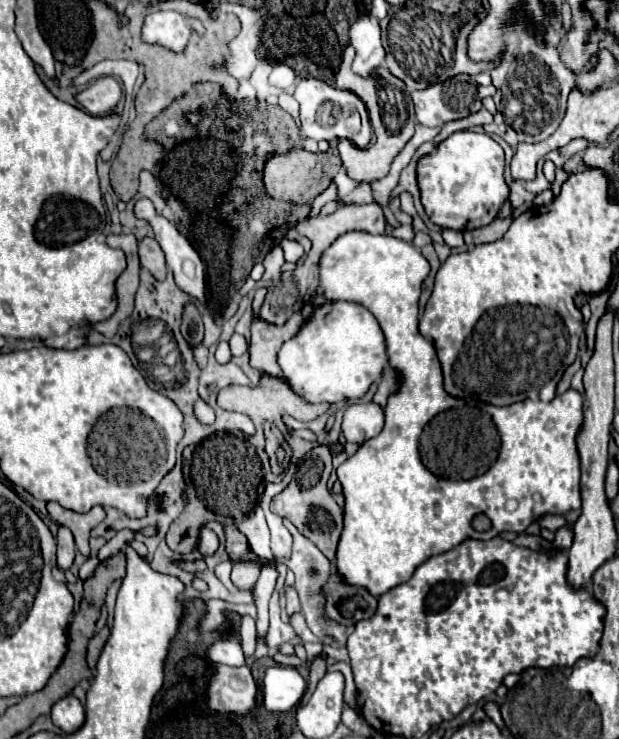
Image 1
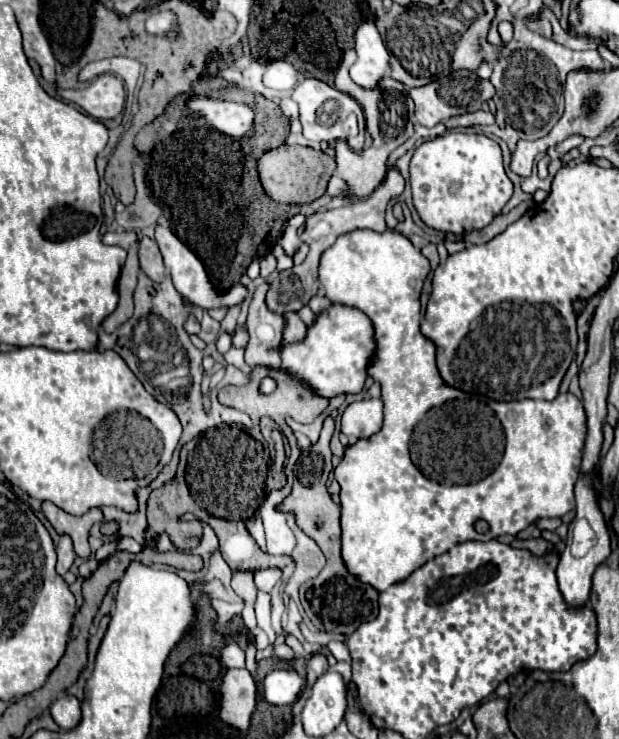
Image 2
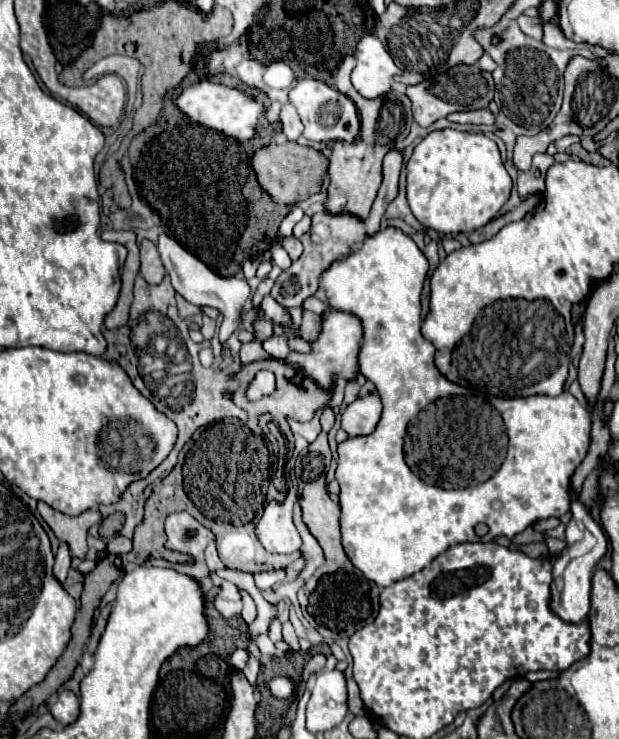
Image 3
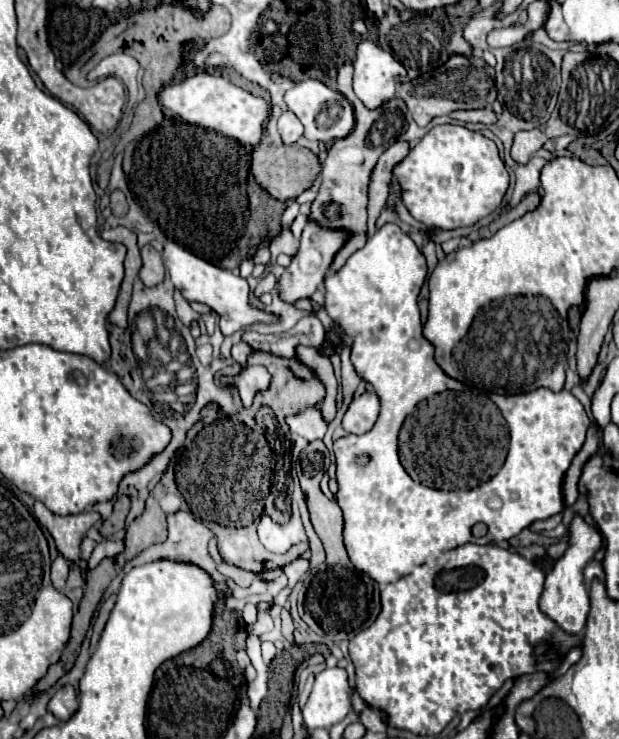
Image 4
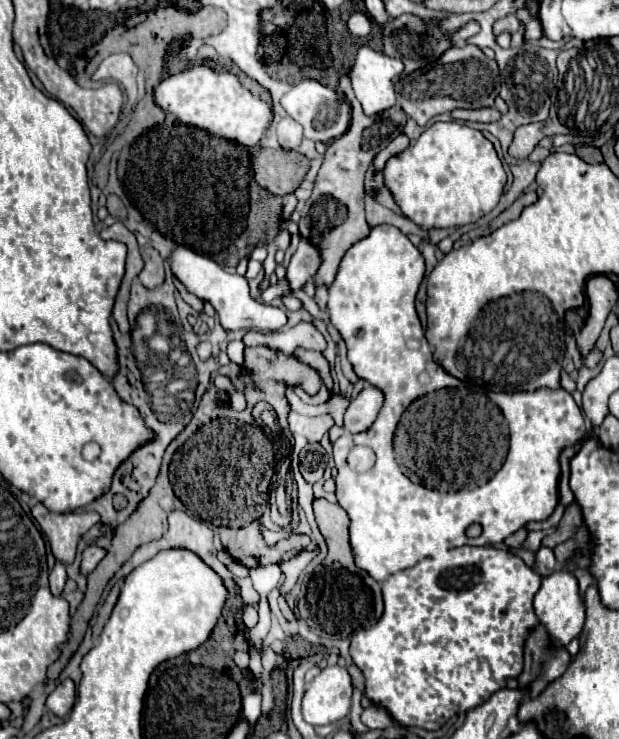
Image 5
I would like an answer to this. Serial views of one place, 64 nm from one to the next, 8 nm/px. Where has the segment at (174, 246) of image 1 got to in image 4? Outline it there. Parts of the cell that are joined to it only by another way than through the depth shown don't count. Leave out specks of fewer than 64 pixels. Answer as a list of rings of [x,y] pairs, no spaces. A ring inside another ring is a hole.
[[[168,242],[164,246],[164,262],[166,262],[166,268],[172,276],[174,286],[182,292],[182,296],[186,300],[202,302],[202,304],[210,306],[220,316],[220,330],[222,330],[224,336],[228,336],[236,330],[242,330],[250,324],[278,324],[280,322],[278,314],[274,314],[270,310],[256,308],[256,306],[250,304],[250,300],[248,300],[248,290],[250,288],[248,288],[248,282],[242,276],[232,274],[230,270],[218,268],[218,266],[210,264],[208,260],[202,260],[202,258],[194,256],[192,252],[184,250],[176,242]]]

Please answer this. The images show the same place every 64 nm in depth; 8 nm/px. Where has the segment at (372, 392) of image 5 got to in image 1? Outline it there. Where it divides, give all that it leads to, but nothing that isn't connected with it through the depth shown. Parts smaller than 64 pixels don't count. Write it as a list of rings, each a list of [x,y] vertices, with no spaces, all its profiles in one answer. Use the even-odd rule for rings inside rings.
[[[360,402],[348,406],[342,420],[342,434],[348,442],[362,444],[364,440],[376,436],[384,426],[382,406],[376,402]]]

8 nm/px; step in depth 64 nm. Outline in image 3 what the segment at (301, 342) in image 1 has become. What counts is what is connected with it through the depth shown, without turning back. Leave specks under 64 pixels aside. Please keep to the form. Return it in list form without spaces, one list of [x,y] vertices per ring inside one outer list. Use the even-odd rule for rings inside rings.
[[[330,310],[326,314],[326,318],[322,320],[322,332],[320,336],[310,344],[312,352],[310,354],[298,354],[298,352],[290,352],[286,362],[298,366],[300,370],[304,370],[306,376],[310,376],[312,380],[316,380],[316,384],[320,384],[322,388],[328,390],[330,382],[336,380],[338,376],[342,378],[352,378],[358,372],[358,348],[362,342],[362,326],[360,320],[354,314],[346,314],[346,312],[334,312]]]

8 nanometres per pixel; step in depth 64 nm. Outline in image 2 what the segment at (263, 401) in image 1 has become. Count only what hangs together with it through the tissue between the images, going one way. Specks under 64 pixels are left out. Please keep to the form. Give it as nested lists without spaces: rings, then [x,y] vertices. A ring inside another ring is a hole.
[[[260,366],[260,368],[254,368],[252,370],[252,374],[250,374],[250,382],[246,384],[246,386],[240,386],[242,390],[228,390],[228,388],[224,388],[224,390],[220,390],[218,392],[218,396],[220,396],[220,402],[224,404],[224,406],[232,406],[232,408],[236,408],[236,410],[242,410],[242,412],[246,412],[250,418],[252,418],[252,422],[254,422],[254,428],[256,428],[256,424],[260,422],[260,418],[262,416],[294,416],[294,420],[296,422],[312,422],[318,414],[322,414],[324,410],[326,410],[326,406],[328,406],[328,398],[322,398],[322,396],[318,396],[314,390],[310,390],[304,382],[300,382],[296,376],[292,376],[288,370],[282,370],[282,368],[264,368],[264,366]],[[264,376],[272,376],[274,380],[276,380],[276,390],[272,392],[272,394],[268,394],[268,396],[262,396],[260,392],[258,392],[258,384],[260,384],[260,380],[264,378]]]

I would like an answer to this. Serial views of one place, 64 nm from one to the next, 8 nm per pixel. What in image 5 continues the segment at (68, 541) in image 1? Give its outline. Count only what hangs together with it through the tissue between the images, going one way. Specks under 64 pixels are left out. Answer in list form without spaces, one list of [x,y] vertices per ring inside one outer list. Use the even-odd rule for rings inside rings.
[[[56,562],[54,570],[50,572],[50,592],[54,596],[60,596],[62,590],[64,590],[64,582],[66,582],[66,570],[64,570],[64,564]]]

